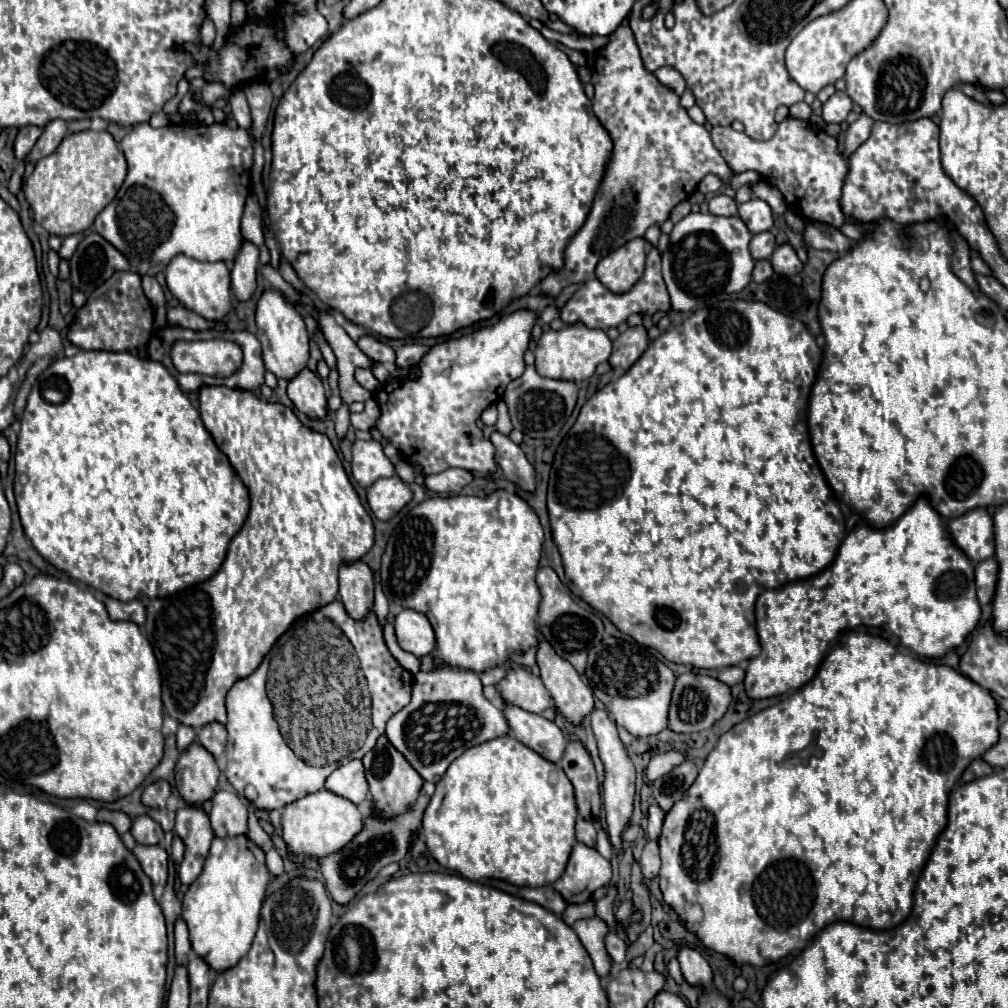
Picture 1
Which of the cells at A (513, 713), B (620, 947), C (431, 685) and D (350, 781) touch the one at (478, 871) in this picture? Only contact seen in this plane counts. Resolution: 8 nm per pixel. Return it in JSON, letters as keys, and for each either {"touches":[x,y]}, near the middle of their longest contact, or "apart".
{"A":{"touches":[532,749]},"B":"apart","C":{"touches":[471,747]},"D":"apart"}

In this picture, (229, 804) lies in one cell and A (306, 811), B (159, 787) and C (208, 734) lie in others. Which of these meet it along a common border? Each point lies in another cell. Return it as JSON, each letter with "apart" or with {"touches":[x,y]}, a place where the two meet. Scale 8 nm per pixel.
{"A":"apart","B":"apart","C":"apart"}

